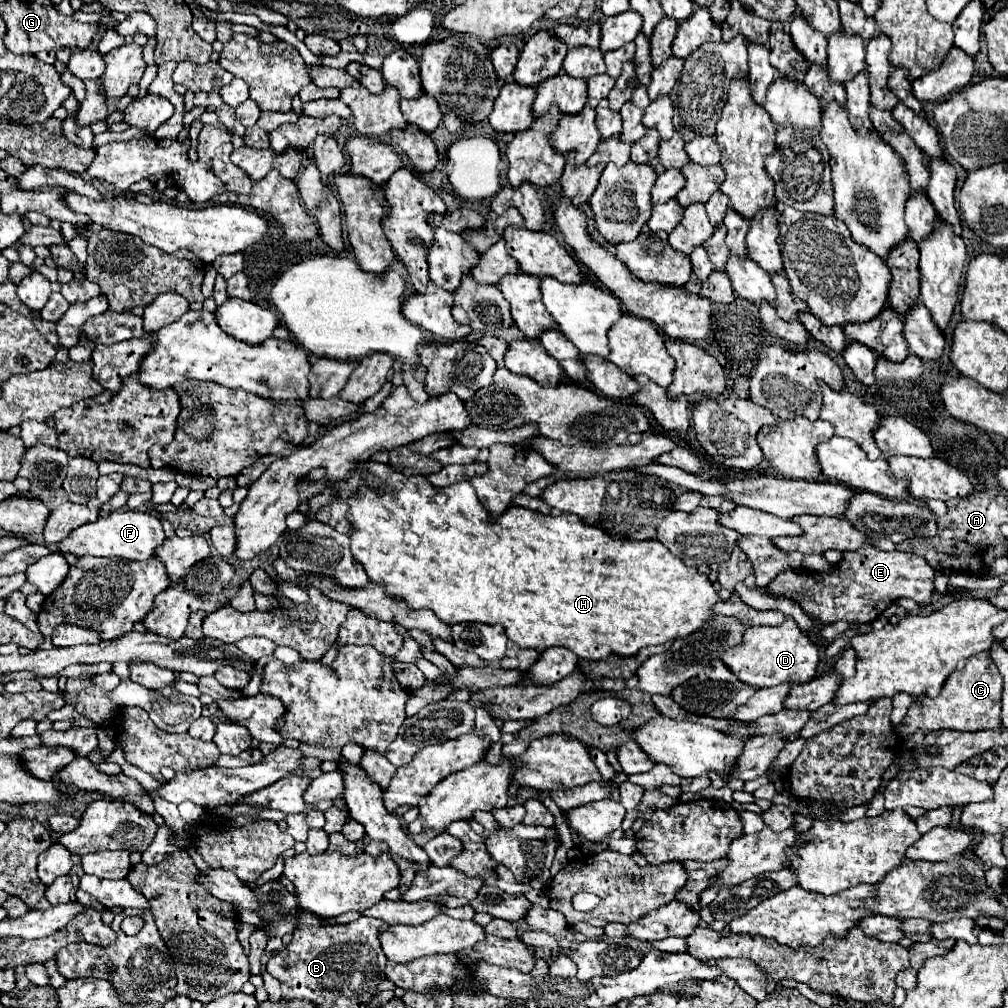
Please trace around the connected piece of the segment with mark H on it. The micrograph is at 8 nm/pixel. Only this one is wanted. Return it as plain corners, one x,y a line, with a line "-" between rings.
361,462
349,478
349,482
337,482
331,484
331,488
337,490
337,496
341,496
349,506
349,520
355,532
351,534
351,552
353,556
365,566
365,572
369,578
377,584
381,584
389,596
397,596
403,602
407,602
411,608
429,608
445,622
447,626
459,624
459,622
483,622
483,624
503,624
505,634
509,640
513,640
519,648
533,648
533,650
545,650
551,646
563,646
571,652
575,652
583,660
607,660
611,654
617,656
635,656
645,646
659,646
669,640
685,638
705,626
715,616
713,604
719,602
719,594
709,582
707,574
697,572
695,566
683,564
677,556
673,556
661,542
657,540
613,540
603,530
597,530
597,526
587,526
577,518
575,514
561,514
561,516
543,516
537,512
531,512
521,506
509,506
505,514
491,516
485,506
479,502
473,486
469,481
461,481
445,488
431,486
431,482
425,476
403,476
401,472
395,472
387,464
379,462

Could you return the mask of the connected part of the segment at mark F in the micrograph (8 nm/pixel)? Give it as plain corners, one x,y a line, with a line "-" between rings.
117,510
101,514
95,522
83,524
73,530
61,544
59,552
71,552
75,556
117,556
125,560
147,560
153,556
155,548
165,540
159,518
141,510

